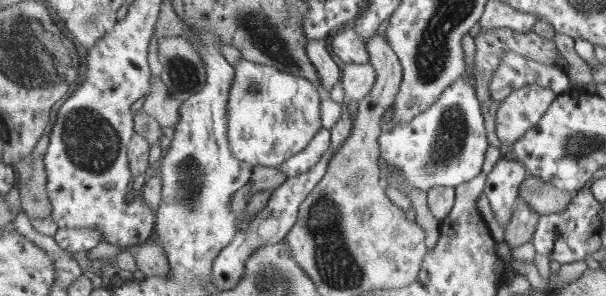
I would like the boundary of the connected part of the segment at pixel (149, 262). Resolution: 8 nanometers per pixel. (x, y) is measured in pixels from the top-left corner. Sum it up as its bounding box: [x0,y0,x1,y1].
[132,244,170,278]

